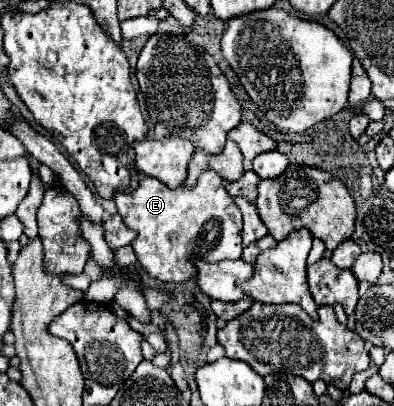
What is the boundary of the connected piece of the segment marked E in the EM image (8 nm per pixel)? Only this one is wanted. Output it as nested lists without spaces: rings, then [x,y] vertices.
[[[204,170],[200,174],[196,186],[188,188],[186,184],[180,184],[174,190],[156,178],[144,176],[140,180],[140,186],[132,194],[116,192],[114,202],[116,202],[118,214],[122,216],[126,226],[138,232],[136,240],[132,242],[132,248],[138,256],[138,262],[152,278],[166,280],[166,282],[184,282],[196,274],[194,260],[204,258],[208,262],[220,262],[220,260],[228,260],[228,258],[236,260],[242,254],[240,208],[236,208],[236,202],[232,200],[232,196],[228,196],[228,190],[224,188],[224,180],[220,176],[216,176],[216,172],[212,172],[212,170]]]

